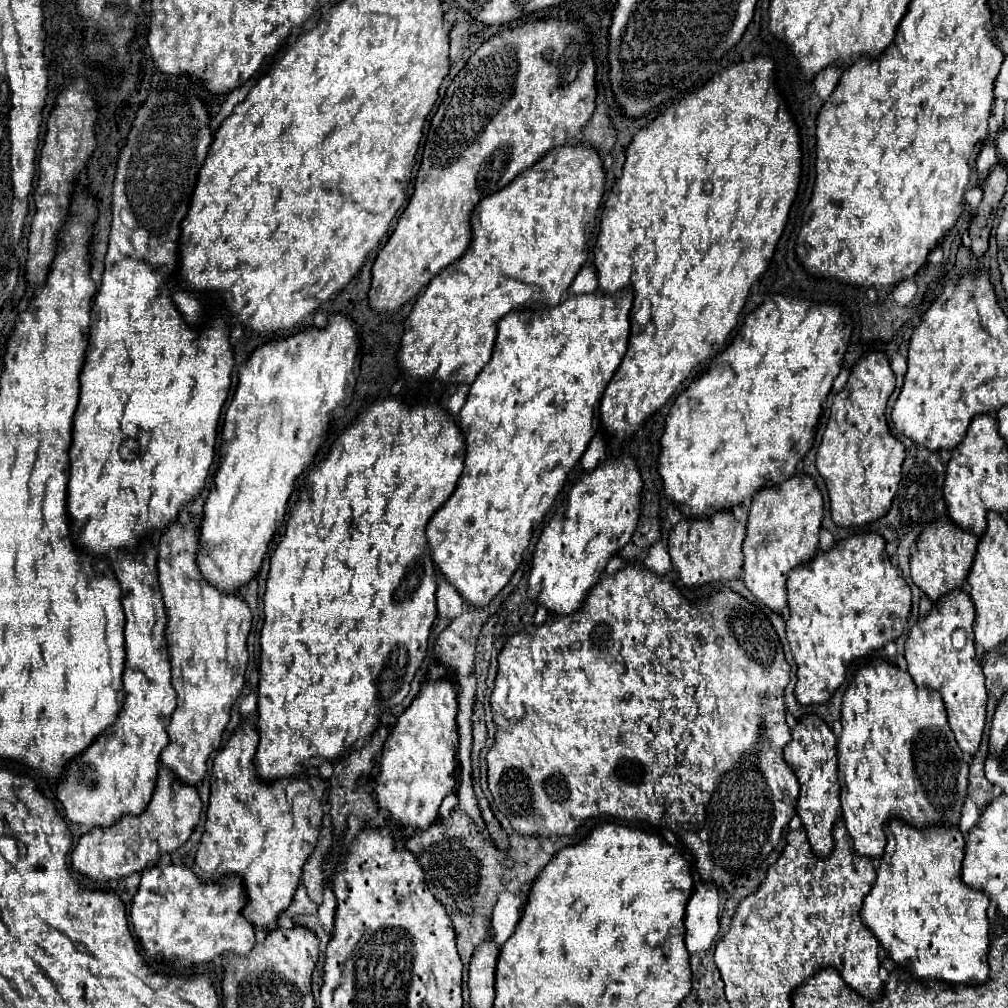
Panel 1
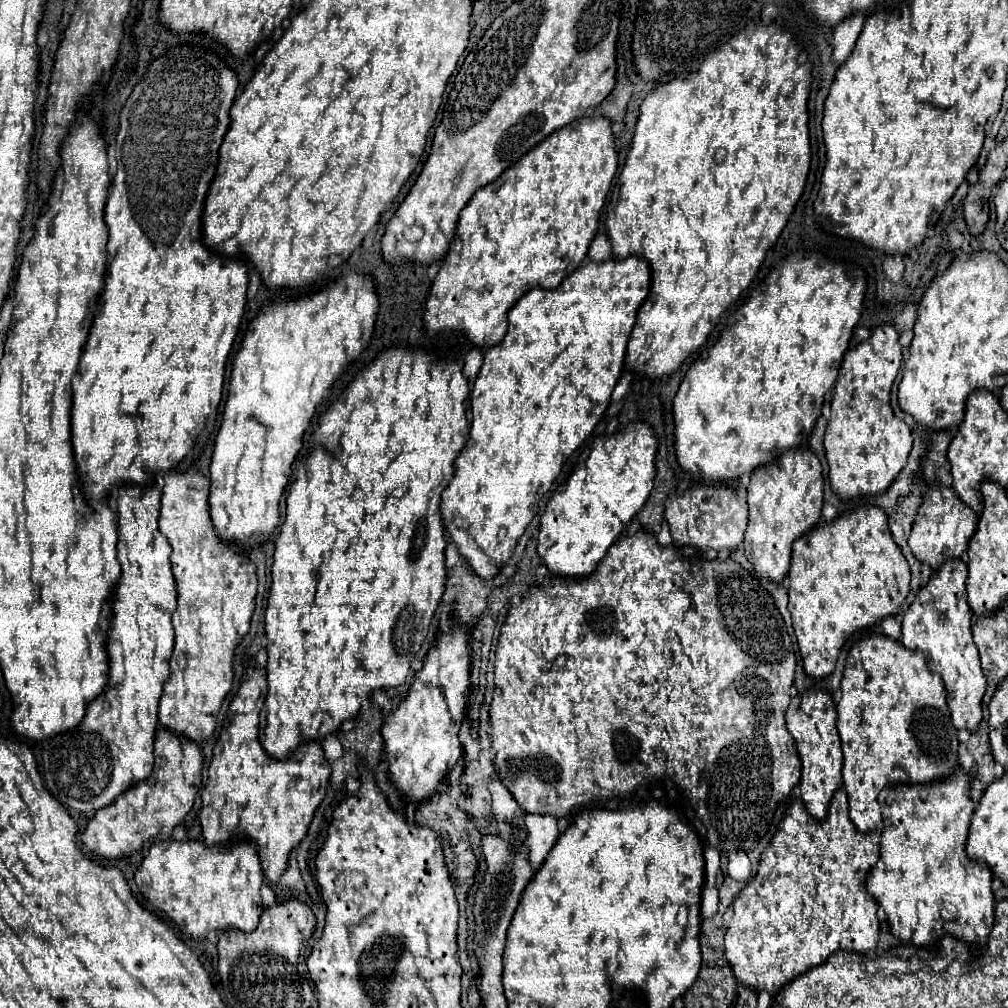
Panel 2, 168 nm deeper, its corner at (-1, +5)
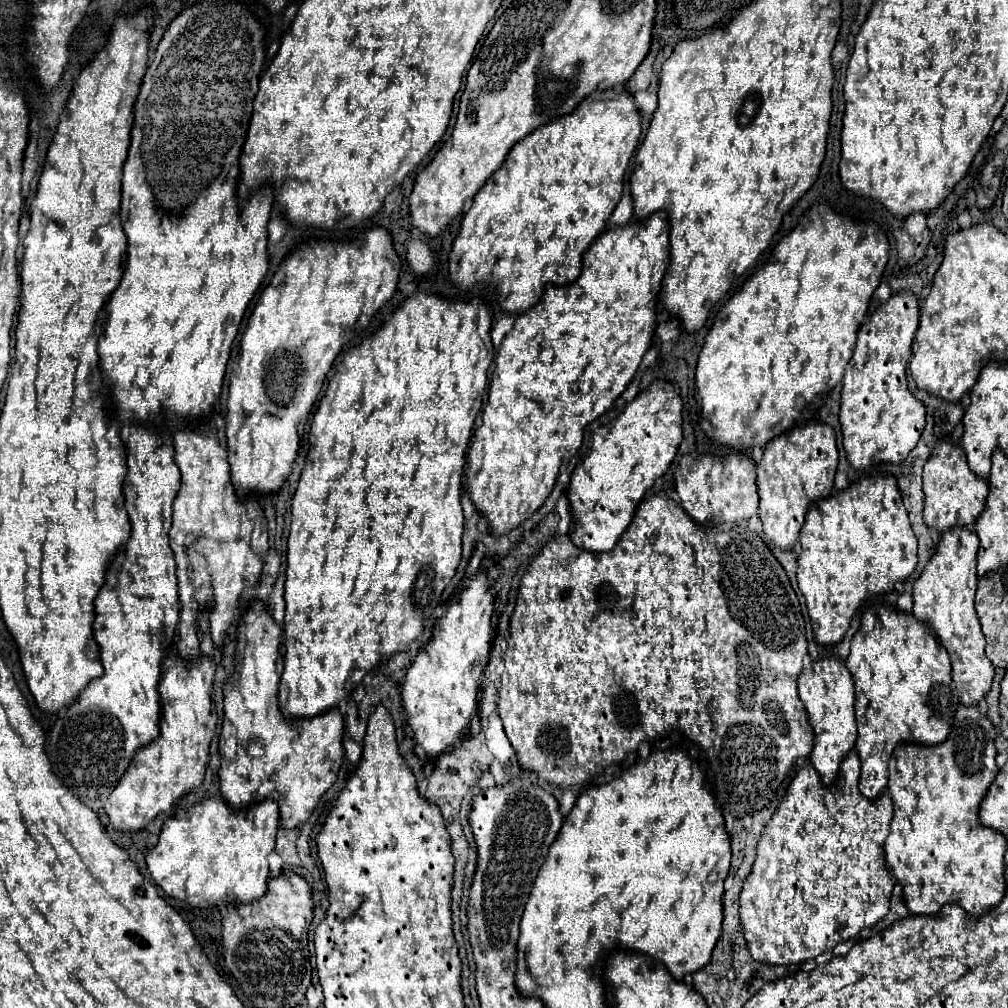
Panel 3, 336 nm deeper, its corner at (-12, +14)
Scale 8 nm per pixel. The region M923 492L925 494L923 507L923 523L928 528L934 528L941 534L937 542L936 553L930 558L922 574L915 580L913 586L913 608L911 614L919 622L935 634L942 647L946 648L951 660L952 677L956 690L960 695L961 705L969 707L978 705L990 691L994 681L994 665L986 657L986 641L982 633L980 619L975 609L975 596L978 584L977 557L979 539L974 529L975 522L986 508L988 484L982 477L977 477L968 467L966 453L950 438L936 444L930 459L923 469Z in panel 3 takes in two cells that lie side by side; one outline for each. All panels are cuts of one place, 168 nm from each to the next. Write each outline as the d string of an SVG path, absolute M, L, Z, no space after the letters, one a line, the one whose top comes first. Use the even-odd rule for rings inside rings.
M950 438L936 444L930 459L923 469L923 523L934 528L938 534L964 529L975 525L982 511L986 508L988 484L982 477L977 477L968 467L966 453Z
M971 526L947 531L945 535L940 536L940 540L936 545L936 553L930 558L922 574L913 584L914 588L911 594L914 600L911 614L919 622L925 624L935 634L939 643L942 643L942 647L948 651L953 682L960 695L961 705L966 707L974 706L978 705L982 699L985 699L990 691L991 684L994 681L995 668L990 659L986 657L985 647L987 643L975 609L975 596L979 580L977 573L979 539L974 526Z

